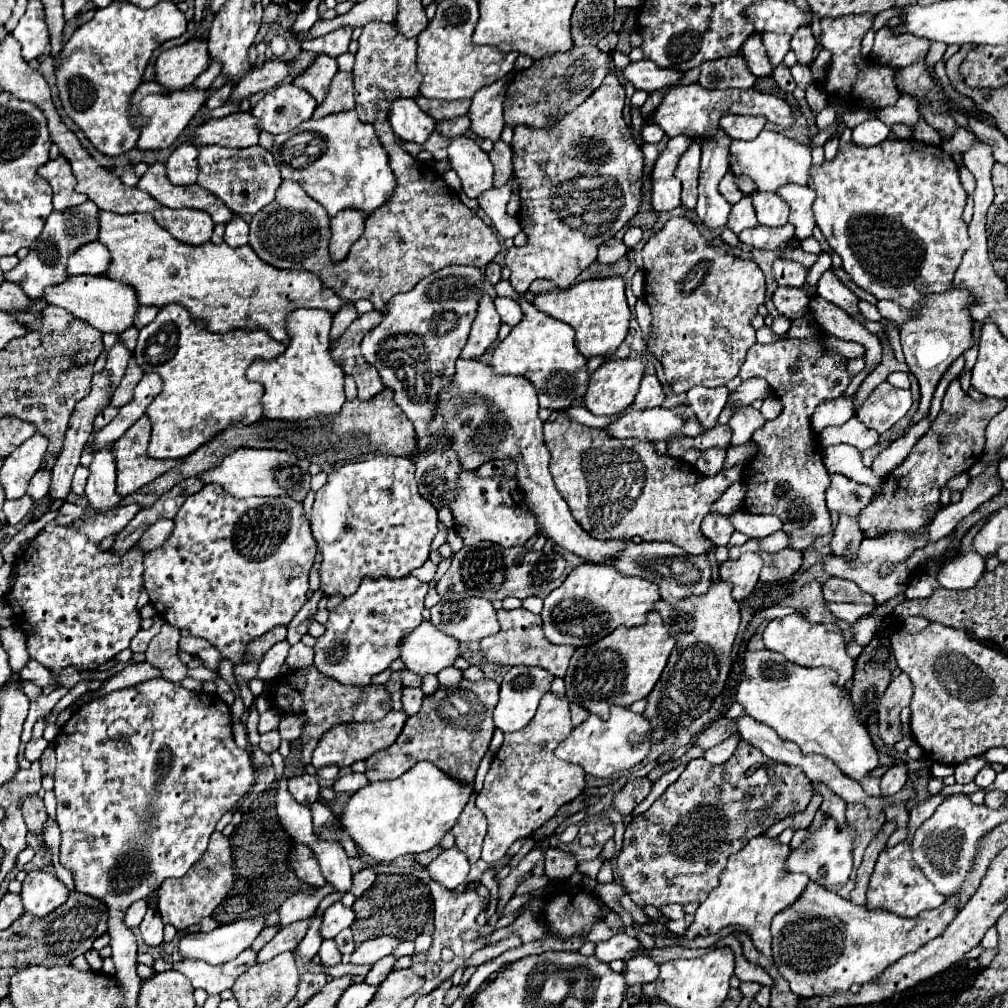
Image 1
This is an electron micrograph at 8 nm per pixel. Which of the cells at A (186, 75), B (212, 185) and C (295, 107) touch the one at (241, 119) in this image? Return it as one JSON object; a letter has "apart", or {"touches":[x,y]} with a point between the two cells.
{"A":"apart","B":{"touches":[228,147]},"C":{"touches":[255,121]}}

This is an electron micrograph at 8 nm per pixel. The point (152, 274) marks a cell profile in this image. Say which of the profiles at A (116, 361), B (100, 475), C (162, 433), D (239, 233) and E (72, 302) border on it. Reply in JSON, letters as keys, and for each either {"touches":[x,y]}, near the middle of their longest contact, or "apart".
{"A":"apart","B":"apart","C":{"touches":[222,332]},"D":{"touches":[234,247]},"E":{"touches":[125,283]}}

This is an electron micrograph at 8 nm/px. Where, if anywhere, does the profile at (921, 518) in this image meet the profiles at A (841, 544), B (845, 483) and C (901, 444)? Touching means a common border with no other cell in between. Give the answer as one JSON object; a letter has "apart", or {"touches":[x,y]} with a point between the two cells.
{"A":{"touches":[860,528]},"B":{"touches":[869,503]},"C":{"touches":[909,453]}}

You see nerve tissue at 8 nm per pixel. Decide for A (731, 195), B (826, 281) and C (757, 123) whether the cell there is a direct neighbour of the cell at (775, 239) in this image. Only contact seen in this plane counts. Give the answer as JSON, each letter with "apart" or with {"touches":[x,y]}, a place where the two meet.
{"A":"apart","B":"apart","C":"apart"}

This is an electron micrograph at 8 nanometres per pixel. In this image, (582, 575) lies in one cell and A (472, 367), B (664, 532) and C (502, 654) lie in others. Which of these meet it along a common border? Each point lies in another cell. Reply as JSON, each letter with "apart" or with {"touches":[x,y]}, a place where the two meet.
{"A":{"touches":[594,562]},"B":"apart","C":{"touches":[548,639]}}

